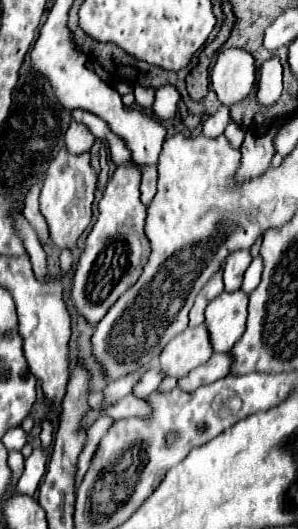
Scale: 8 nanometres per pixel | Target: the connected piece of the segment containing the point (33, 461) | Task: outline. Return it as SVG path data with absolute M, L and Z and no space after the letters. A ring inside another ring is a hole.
M41 446L34 449L32 454L25 459L24 471L16 488L24 494L34 494L38 489L40 480L42 480L47 469L47 455L48 450L43 449Z

